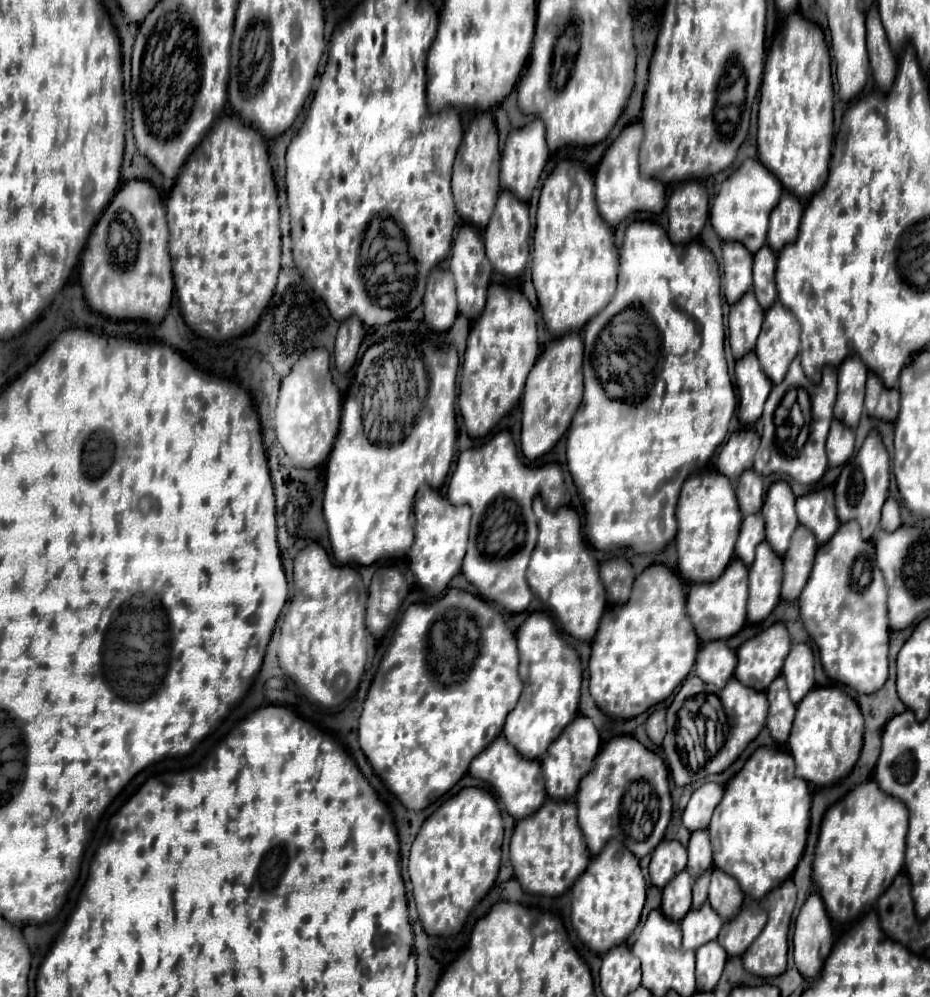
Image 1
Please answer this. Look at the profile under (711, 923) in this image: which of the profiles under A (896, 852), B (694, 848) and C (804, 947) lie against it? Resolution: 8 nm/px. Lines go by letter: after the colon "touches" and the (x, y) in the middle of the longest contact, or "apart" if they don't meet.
A: apart
B: apart
C: apart

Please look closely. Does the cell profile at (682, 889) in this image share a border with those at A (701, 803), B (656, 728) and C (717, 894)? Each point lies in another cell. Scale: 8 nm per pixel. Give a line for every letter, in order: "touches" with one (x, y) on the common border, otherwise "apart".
A: apart
B: apart
C: apart

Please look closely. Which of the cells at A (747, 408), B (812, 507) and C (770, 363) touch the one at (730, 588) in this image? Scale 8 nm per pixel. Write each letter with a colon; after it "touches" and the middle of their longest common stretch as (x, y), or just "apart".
A: apart
B: apart
C: apart

